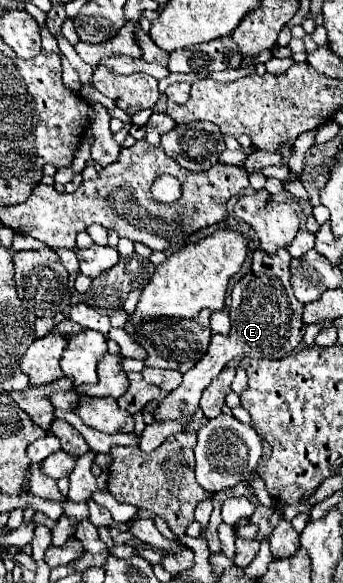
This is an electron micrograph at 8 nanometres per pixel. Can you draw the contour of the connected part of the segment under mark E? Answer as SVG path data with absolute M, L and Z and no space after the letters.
M286 248L278 250L276 256L268 256L264 250L256 250L252 254L250 272L234 286L232 304L230 304L230 334L212 334L208 352L204 358L184 374L184 382L170 392L154 410L156 420L180 420L188 422L192 414L198 410L200 396L204 388L216 378L228 362L240 360L244 356L252 358L280 358L290 354L304 336L302 310L304 304L294 298L292 282L290 282L290 252Z

